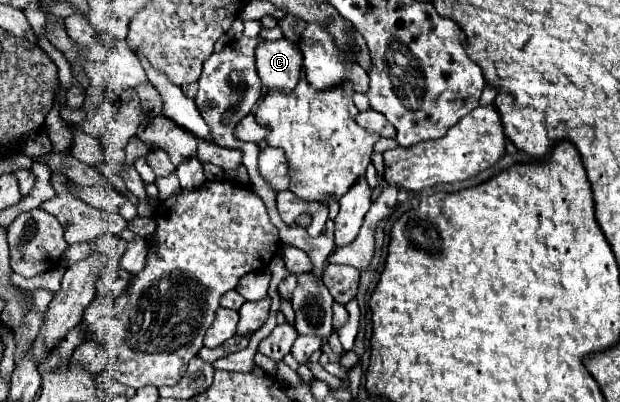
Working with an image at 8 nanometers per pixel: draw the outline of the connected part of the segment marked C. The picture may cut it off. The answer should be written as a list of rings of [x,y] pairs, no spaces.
[[[260,41],[256,47],[256,69],[262,79],[262,85],[270,89],[284,89],[290,91],[290,87],[296,85],[300,77],[302,67],[302,55],[300,49],[288,41]]]

